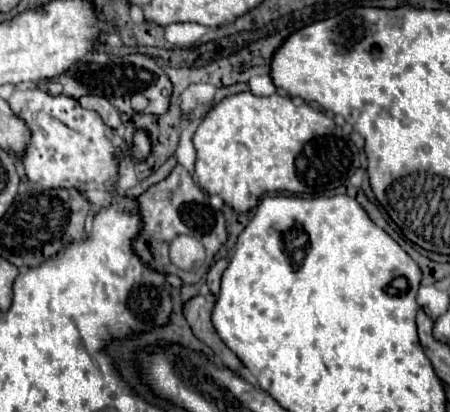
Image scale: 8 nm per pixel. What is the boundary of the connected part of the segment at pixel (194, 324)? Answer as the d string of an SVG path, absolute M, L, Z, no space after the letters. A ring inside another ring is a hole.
M210 292L208 294L198 294L184 304L182 312L184 312L184 318L190 324L192 332L196 334L196 338L200 338L204 344L208 344L226 368L238 372L238 368L240 368L238 356L232 350L226 348L226 344L220 340L220 336L216 334L216 330L212 326L210 314L212 314L212 308L214 308L214 300L216 298Z

